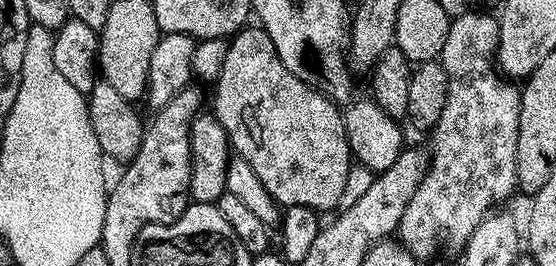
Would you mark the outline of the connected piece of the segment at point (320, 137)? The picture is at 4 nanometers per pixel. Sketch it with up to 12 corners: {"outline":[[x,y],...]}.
{"outline":[[263,27],[228,41],[211,112],[277,205],[335,210],[343,112]]}

